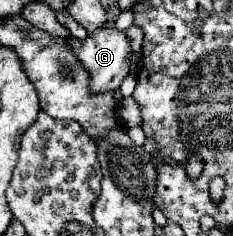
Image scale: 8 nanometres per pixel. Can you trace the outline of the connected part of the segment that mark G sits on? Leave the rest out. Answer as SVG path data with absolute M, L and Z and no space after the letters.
M102 27L102 29L94 31L94 33L90 33L84 39L84 43L80 43L78 39L72 39L72 37L68 41L70 41L68 43L70 49L72 51L76 49L74 55L80 59L80 63L84 65L84 69L90 73L90 83L88 83L90 91L92 93L104 93L104 91L114 93L114 91L118 91L120 83L124 81L124 77L130 71L130 53L132 53L132 49L130 49L126 33L118 31L118 29Z

